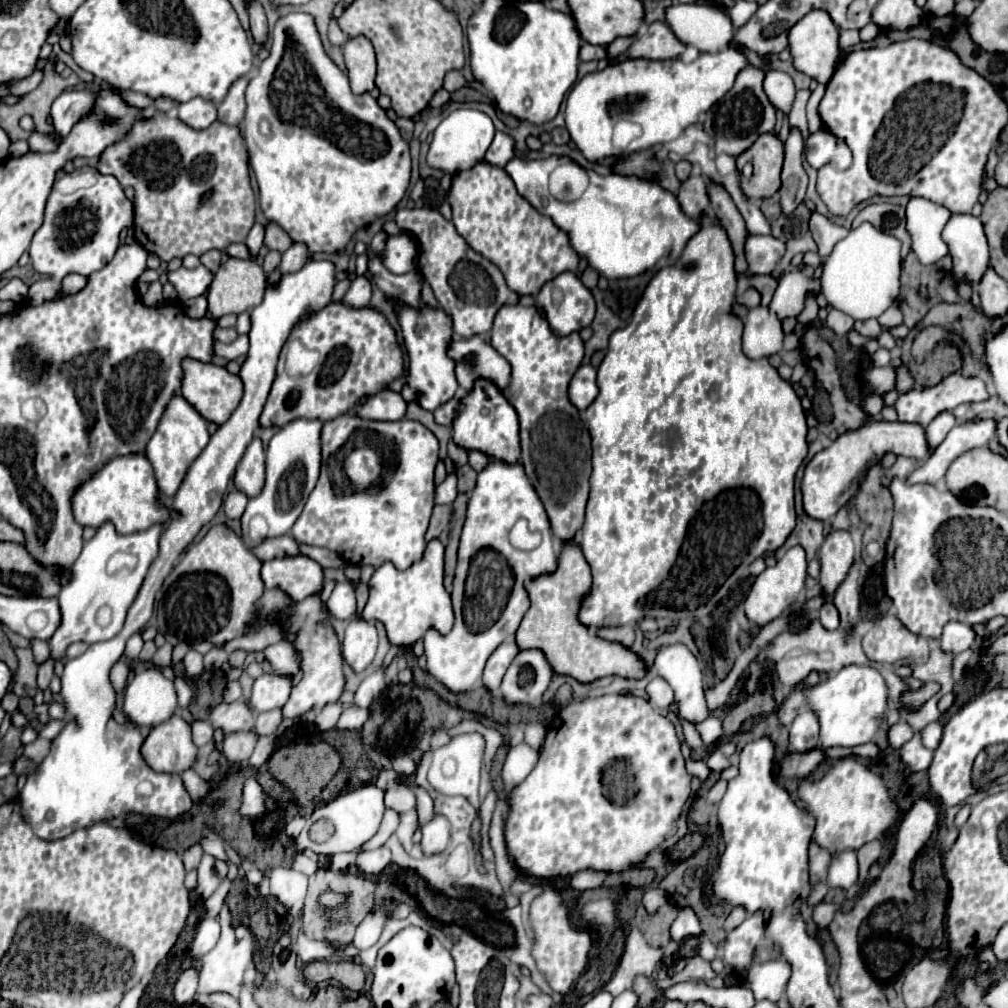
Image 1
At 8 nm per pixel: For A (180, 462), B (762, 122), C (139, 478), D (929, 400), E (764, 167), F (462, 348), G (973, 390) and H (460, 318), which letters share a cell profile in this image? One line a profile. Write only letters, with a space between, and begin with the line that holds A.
A
B
C
D G
E
F
H

